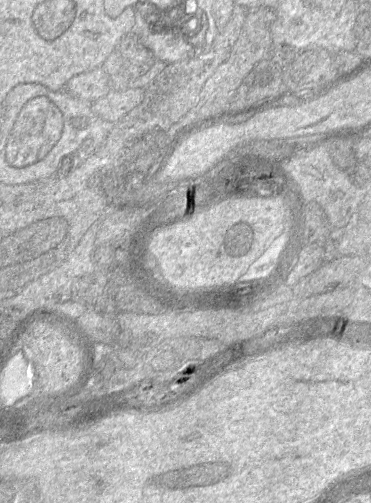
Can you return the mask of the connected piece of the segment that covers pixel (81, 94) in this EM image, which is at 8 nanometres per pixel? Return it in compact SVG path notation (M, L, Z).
M102 67L72 77L65 91L88 102L95 102L110 92L109 77Z

